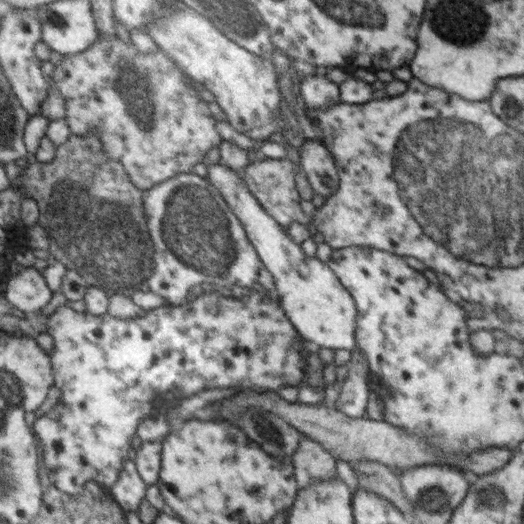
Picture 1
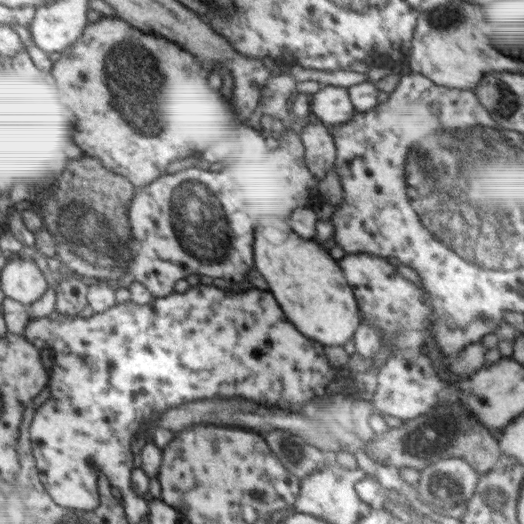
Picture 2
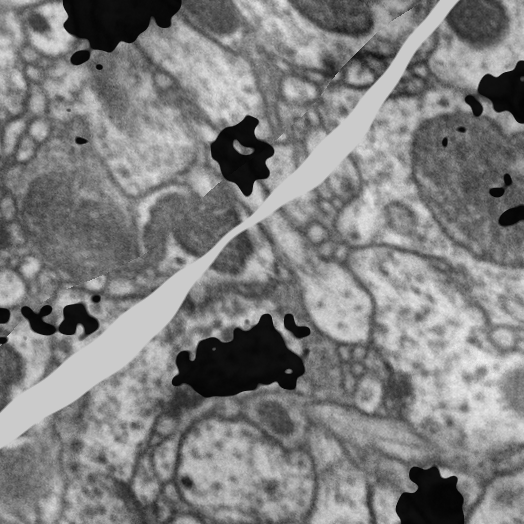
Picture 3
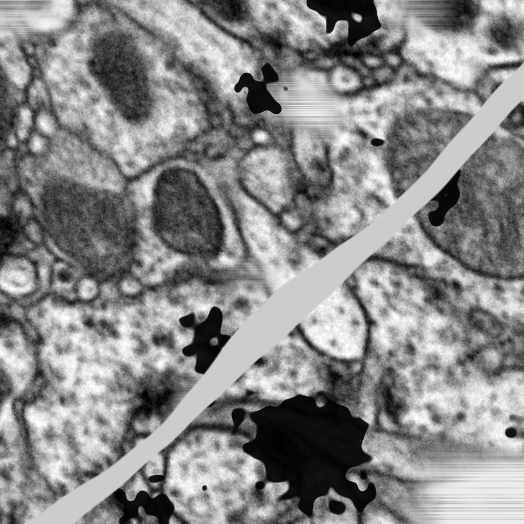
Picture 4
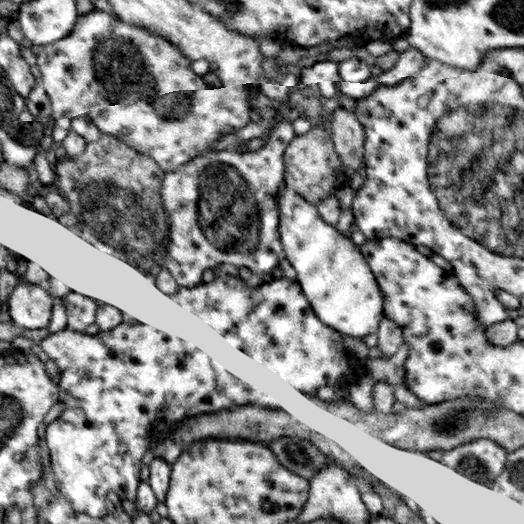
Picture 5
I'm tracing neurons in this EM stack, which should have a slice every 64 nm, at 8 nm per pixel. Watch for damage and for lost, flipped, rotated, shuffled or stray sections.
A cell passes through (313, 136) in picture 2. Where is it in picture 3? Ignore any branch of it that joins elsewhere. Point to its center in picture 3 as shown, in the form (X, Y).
(343, 179)

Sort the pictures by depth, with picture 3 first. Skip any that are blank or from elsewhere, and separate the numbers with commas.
3, 1, 4, 5, 2

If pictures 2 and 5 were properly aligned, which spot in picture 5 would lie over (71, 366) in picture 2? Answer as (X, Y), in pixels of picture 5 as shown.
(80, 382)

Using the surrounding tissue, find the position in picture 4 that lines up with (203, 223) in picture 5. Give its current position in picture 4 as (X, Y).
(163, 227)

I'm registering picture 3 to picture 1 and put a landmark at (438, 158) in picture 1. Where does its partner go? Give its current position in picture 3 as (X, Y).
(458, 157)

